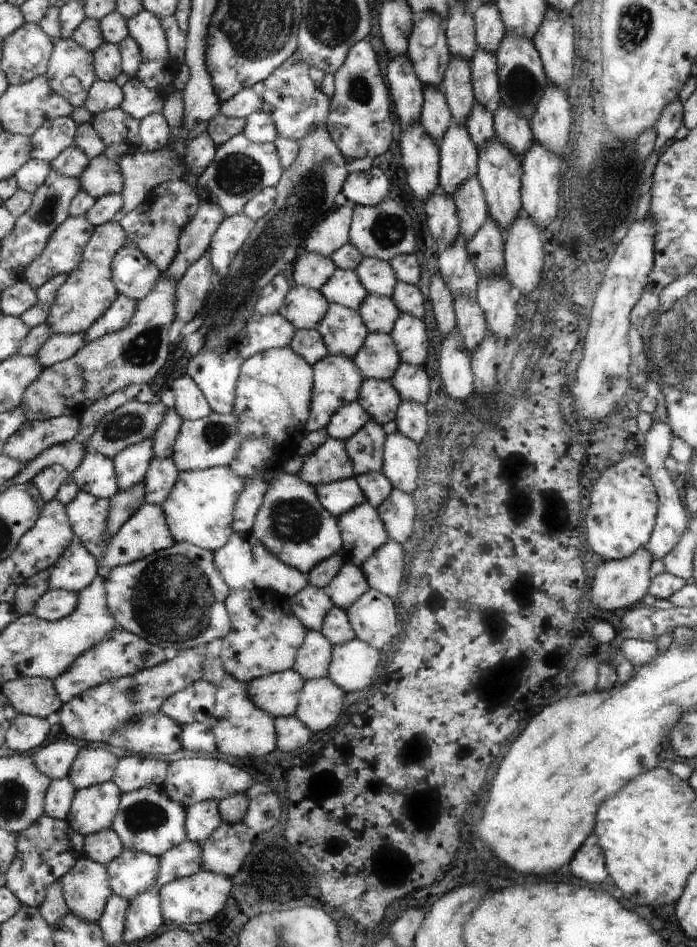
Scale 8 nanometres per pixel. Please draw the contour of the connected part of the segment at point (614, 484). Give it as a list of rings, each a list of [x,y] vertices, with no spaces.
[[[628,456],[602,472],[590,490],[590,508],[586,514],[586,540],[590,540],[592,550],[602,556],[602,562],[630,558],[653,538],[661,506],[654,485],[649,468],[638,456]]]

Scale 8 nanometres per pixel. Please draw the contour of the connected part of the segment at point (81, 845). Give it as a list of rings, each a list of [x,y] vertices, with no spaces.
[[[44,815],[26,832],[21,832],[19,840],[19,857],[7,874],[8,887],[16,892],[24,905],[40,908],[50,899],[53,887],[59,884],[60,878],[66,876],[80,858],[88,856],[86,836],[76,832],[68,820]]]

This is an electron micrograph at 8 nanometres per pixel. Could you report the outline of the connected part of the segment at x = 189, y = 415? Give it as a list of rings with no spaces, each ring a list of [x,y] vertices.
[[[186,373],[174,381],[171,390],[176,397],[176,410],[185,420],[198,420],[213,414],[214,409],[198,381]]]

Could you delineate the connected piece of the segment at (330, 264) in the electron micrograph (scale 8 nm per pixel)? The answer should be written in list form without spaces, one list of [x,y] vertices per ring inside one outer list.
[[[303,249],[298,253],[298,260],[294,264],[293,279],[298,286],[319,291],[336,269],[337,265],[331,257]]]

